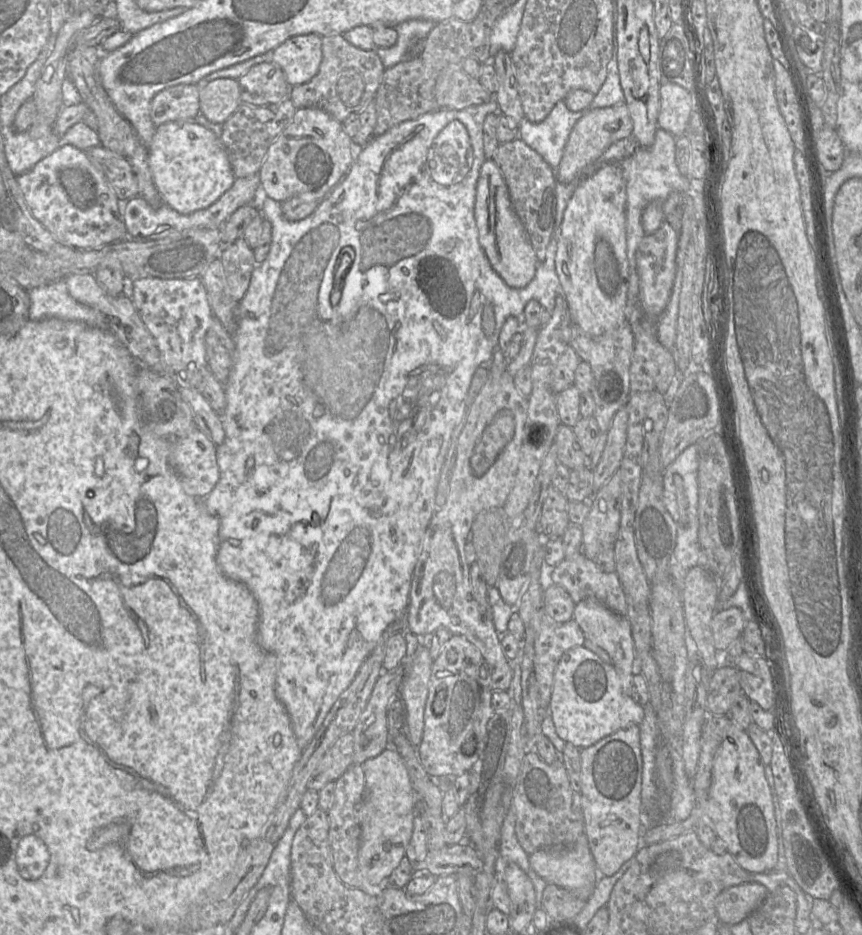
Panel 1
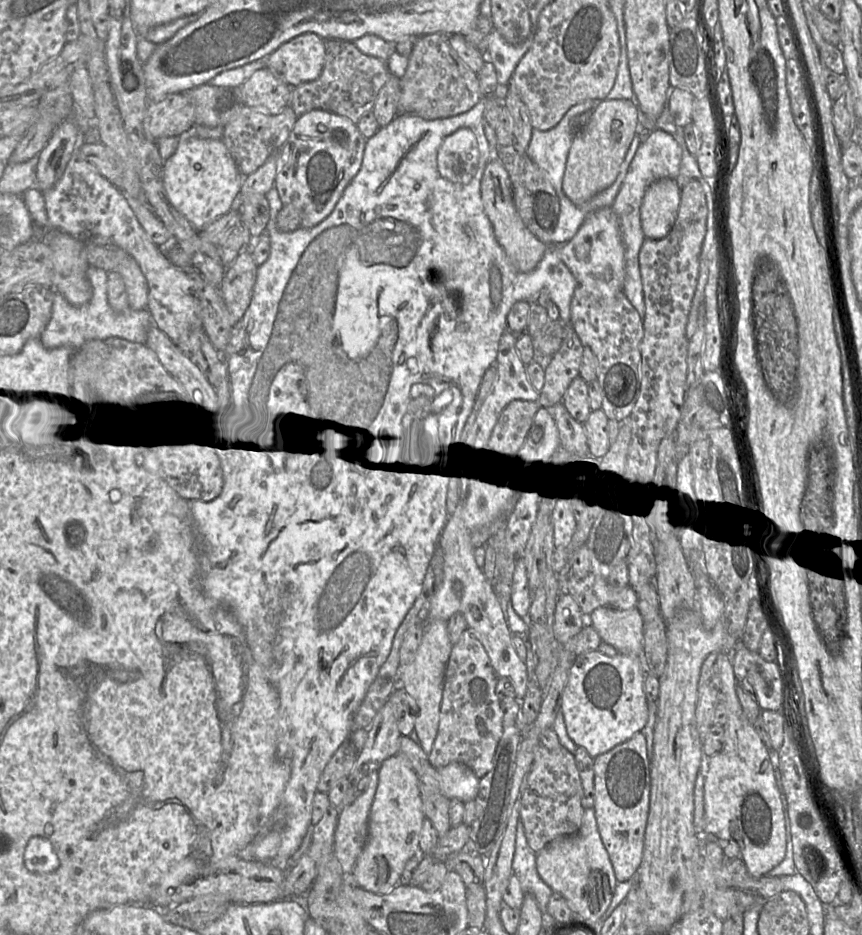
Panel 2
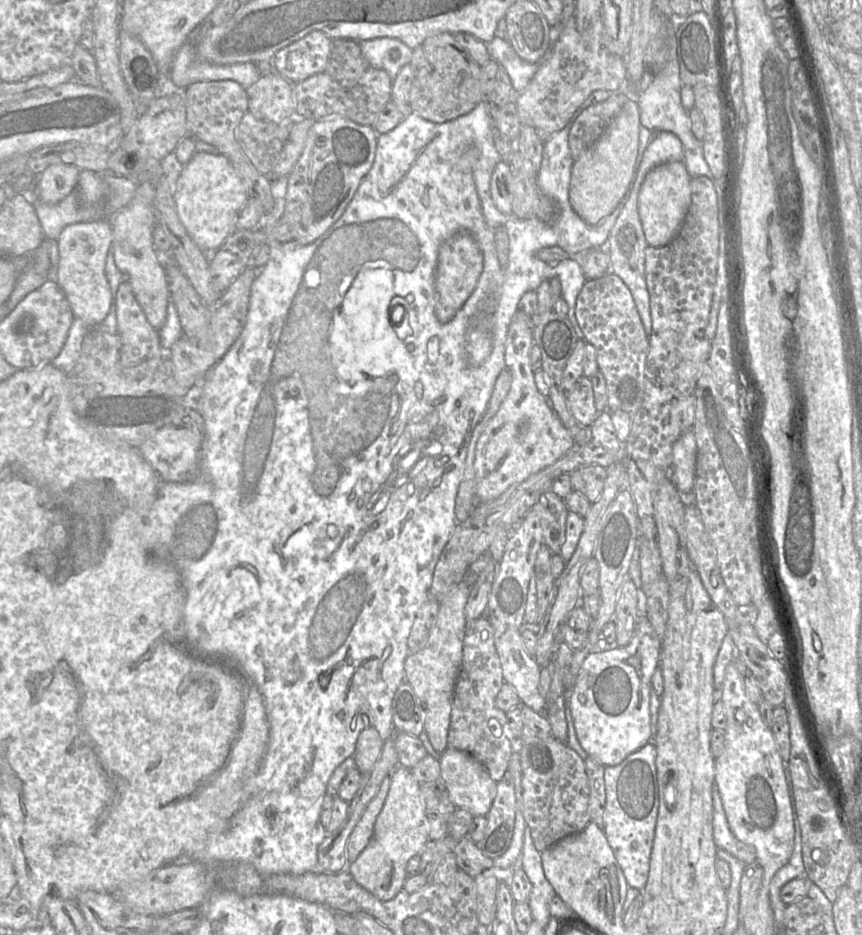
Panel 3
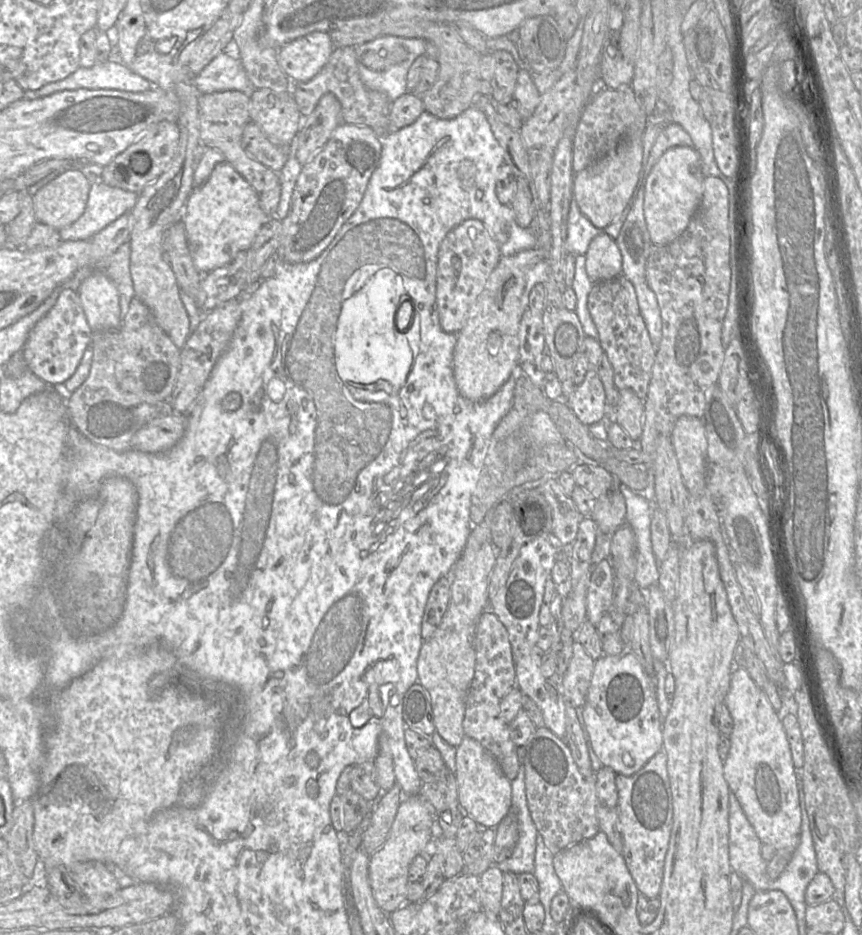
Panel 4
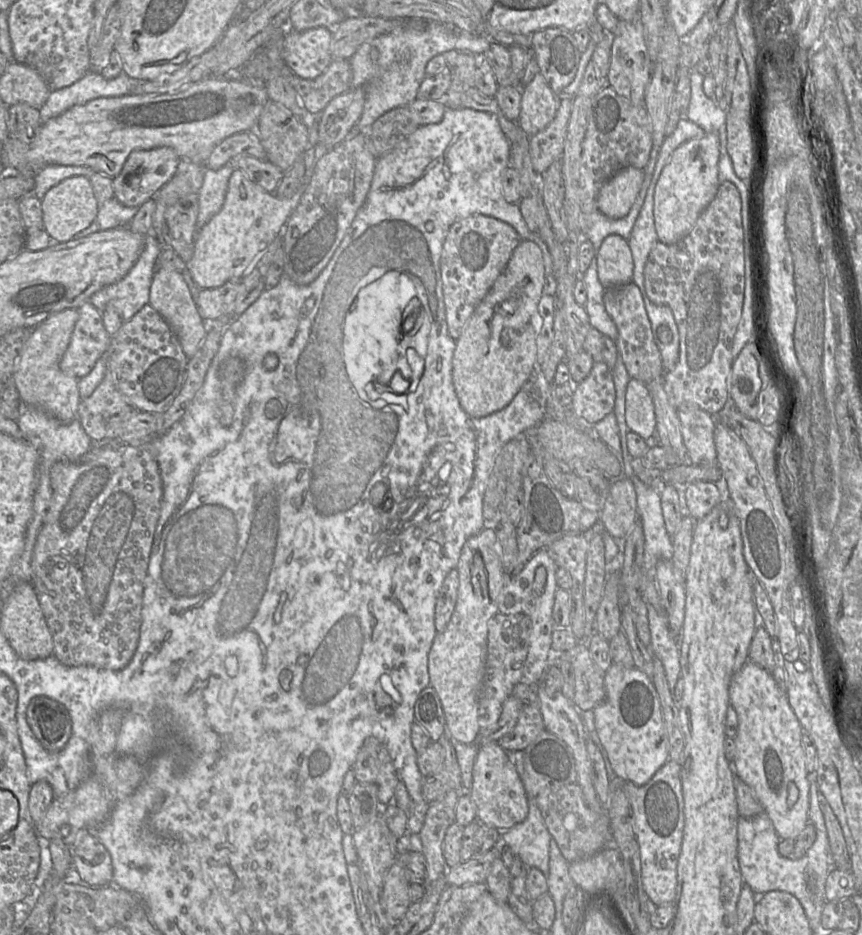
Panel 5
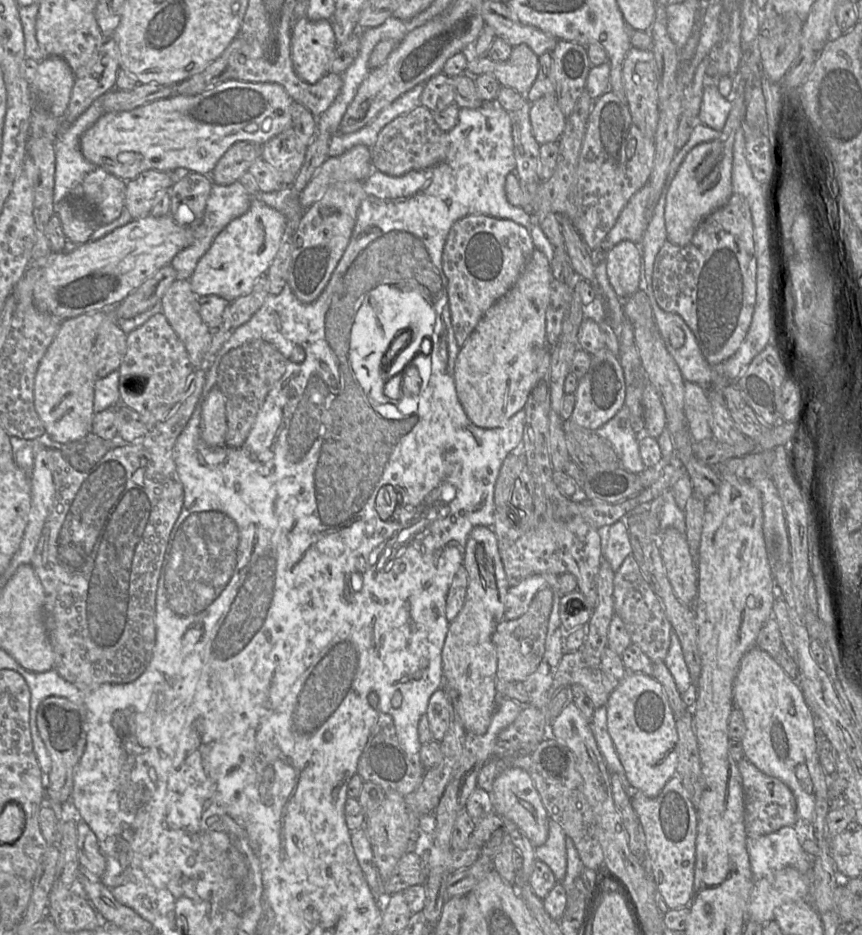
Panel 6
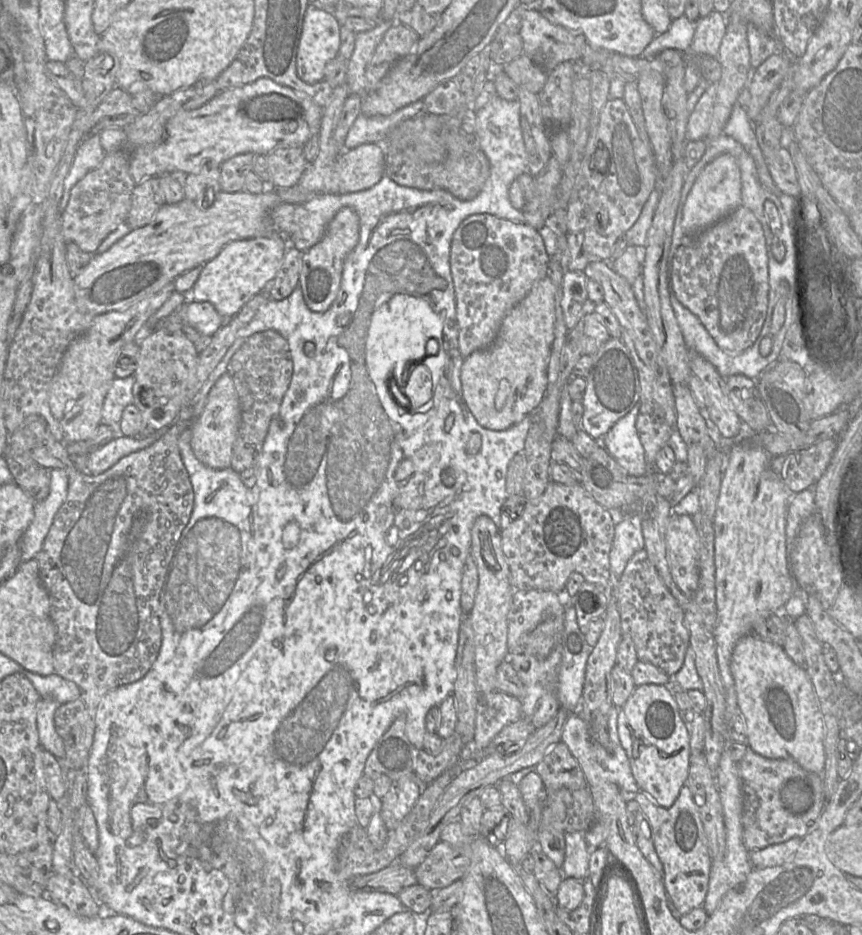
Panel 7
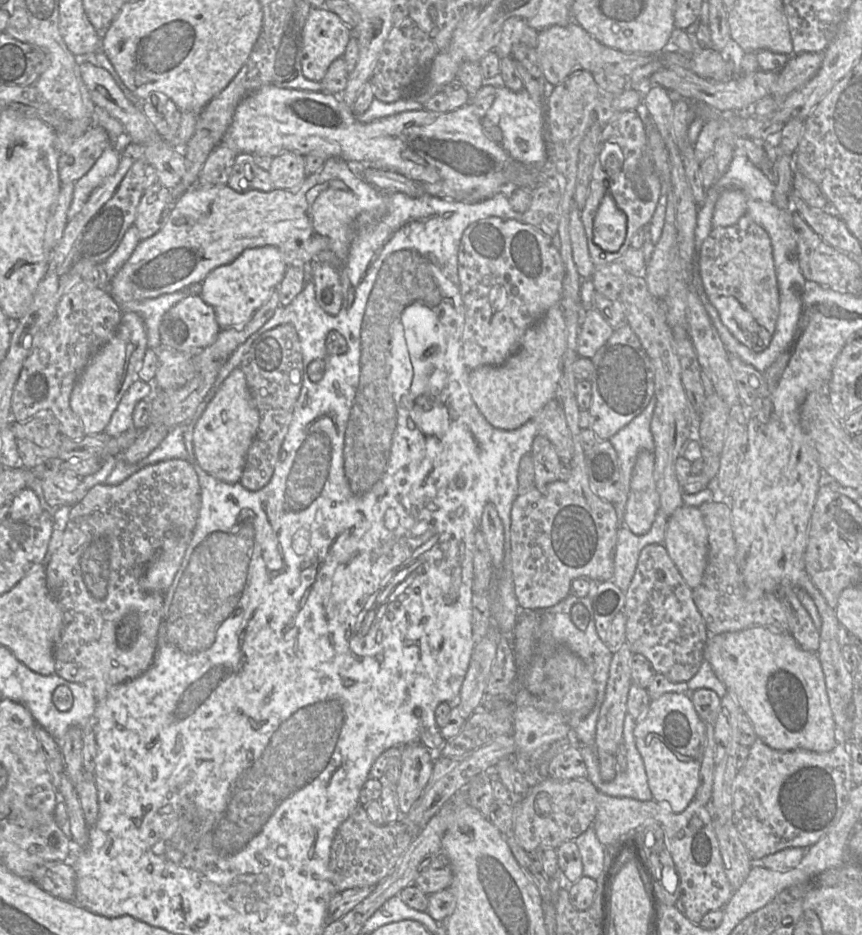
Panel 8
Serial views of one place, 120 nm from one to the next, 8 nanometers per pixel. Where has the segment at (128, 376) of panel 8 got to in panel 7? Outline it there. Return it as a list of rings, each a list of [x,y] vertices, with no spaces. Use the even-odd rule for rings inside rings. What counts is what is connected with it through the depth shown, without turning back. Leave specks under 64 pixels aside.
[[[174,283],[123,310],[95,315],[89,329],[74,339],[65,351],[49,387],[49,406],[67,443],[90,439],[102,421],[105,396],[116,378],[114,366],[123,346],[132,343],[148,319],[174,291]]]

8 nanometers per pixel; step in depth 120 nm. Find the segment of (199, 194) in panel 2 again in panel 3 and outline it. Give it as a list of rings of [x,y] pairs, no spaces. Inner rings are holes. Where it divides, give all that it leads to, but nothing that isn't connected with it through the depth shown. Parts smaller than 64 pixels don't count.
[[[195,152],[190,161],[183,165],[176,181],[173,198],[180,222],[194,243],[207,256],[219,249],[226,238],[237,230],[235,228],[237,215],[249,200],[243,180],[228,159],[221,154],[206,152]]]

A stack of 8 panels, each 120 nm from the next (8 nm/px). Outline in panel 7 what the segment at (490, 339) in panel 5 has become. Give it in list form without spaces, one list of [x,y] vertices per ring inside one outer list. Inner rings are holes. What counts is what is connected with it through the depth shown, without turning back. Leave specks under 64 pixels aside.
[[[549,276],[539,280],[506,314],[493,344],[464,358],[460,376],[463,400],[482,427],[506,430],[529,416],[543,400],[555,326],[555,294]]]

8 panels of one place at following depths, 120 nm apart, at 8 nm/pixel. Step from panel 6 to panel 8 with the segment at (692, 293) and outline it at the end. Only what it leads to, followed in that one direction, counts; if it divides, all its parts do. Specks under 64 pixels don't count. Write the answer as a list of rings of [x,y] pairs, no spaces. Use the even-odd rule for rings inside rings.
[[[747,214],[733,225],[713,227],[699,246],[696,265],[706,297],[733,337],[755,352],[767,348],[779,313],[779,288],[767,232]]]

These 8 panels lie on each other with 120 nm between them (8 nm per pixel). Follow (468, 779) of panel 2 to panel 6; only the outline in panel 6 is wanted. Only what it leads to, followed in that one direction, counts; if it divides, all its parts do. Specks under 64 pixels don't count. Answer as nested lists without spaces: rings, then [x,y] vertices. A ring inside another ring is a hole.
[[[518,767],[502,771],[492,784],[490,799],[493,812],[503,820],[514,822],[534,847],[541,846],[546,842],[550,819],[528,771]]]

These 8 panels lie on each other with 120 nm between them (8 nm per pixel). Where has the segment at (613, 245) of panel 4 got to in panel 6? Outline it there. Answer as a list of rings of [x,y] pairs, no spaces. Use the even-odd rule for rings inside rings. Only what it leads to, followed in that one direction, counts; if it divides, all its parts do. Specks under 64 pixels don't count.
[[[623,240],[614,245],[605,259],[608,280],[619,299],[625,301],[639,290],[641,250],[638,244]]]

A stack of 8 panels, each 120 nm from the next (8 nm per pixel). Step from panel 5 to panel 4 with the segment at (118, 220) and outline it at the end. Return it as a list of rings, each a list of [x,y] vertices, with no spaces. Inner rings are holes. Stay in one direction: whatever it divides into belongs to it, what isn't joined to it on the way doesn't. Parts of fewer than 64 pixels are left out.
[[[103,181],[90,187],[86,209],[82,216],[69,226],[59,229],[62,241],[90,239],[110,223],[129,213],[139,194],[112,187]]]

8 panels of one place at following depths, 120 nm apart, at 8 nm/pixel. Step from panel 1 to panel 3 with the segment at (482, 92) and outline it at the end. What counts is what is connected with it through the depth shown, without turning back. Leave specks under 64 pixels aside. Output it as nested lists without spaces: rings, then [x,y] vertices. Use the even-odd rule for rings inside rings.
[[[444,32],[428,37],[422,49],[431,65],[431,72],[415,77],[409,93],[409,105],[413,113],[434,123],[454,120],[474,109],[483,97],[480,88],[480,66],[461,46],[452,33]]]

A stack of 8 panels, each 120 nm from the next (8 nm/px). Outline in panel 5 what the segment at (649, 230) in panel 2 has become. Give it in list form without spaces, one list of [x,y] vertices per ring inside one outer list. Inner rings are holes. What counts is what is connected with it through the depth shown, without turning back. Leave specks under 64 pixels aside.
[[[706,133],[700,139],[683,143],[672,153],[654,190],[654,224],[659,242],[675,244],[684,238],[692,230],[701,212],[715,197],[720,184],[719,147],[717,133]]]

